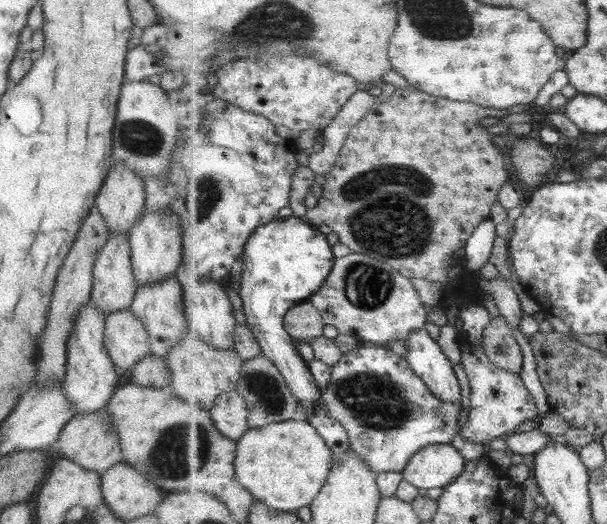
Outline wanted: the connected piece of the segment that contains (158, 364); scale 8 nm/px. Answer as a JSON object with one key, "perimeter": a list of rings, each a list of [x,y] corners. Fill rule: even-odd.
{"perimeter":[[[148,354],[130,370],[130,381],[142,387],[166,387],[171,380],[171,373],[162,357]]]}

